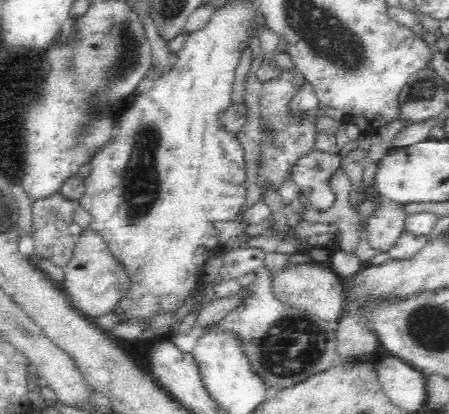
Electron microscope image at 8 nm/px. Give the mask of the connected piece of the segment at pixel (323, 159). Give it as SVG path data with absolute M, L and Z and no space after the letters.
M313 150L308 158L294 167L292 179L299 193L316 204L318 211L328 210L335 201L332 175L342 165L338 153Z

